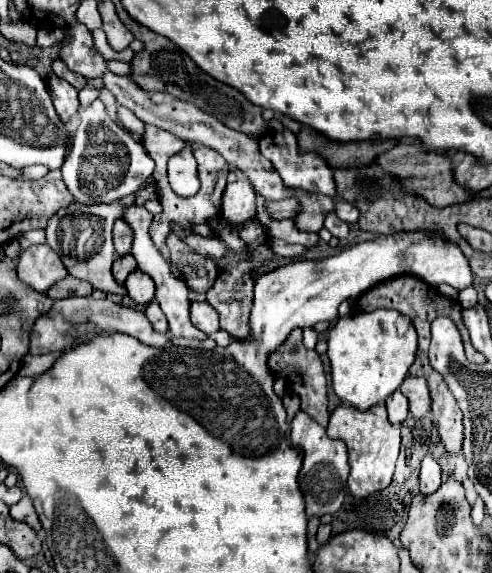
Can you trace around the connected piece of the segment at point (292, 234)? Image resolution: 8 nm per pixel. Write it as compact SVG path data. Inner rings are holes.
M257 193L256 196L256 216L255 218L265 231L271 235L271 237L277 237L277 239L283 239L287 243L299 243L303 247L311 247L317 243L319 235L317 233L305 233L305 231L299 231L293 223L293 219L272 219L265 206L265 198Z

